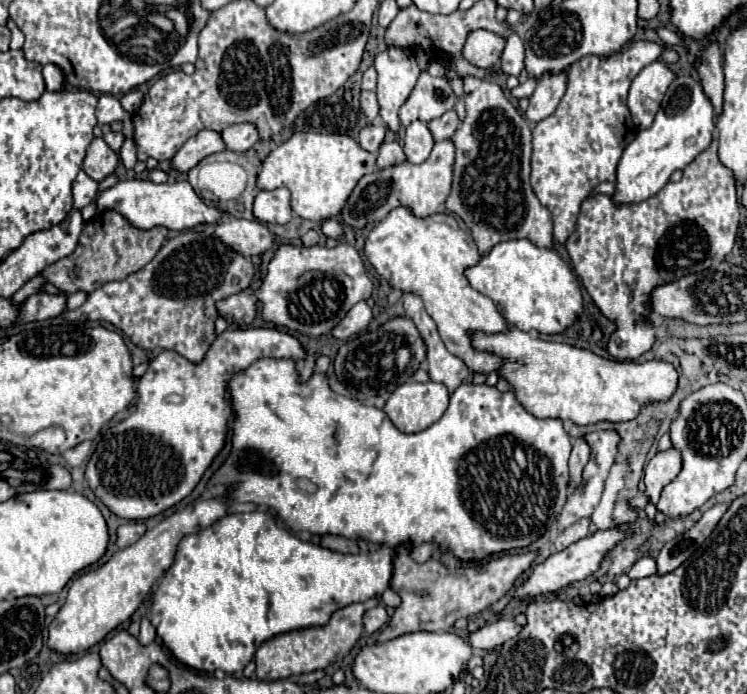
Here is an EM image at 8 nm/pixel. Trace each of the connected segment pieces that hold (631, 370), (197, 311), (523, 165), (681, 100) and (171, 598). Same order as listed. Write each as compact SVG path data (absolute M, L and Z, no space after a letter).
M508 325L502 333L470 333L470 343L476 351L482 353L494 353L500 363L502 371L500 377L504 377L518 401L524 405L526 411L530 411L534 417L558 417L562 421L570 419L576 425L592 425L598 421L630 421L638 415L640 407L648 401L666 401L672 397L678 373L672 365L664 361L646 361L646 363L634 363L634 361L614 361L614 359L602 359L594 355L588 349L578 349L566 343L552 343L544 339L534 339L524 331L518 331L514 325Z
M190 229L168 239L156 257L122 281L110 281L88 295L86 303L62 313L68 321L108 321L134 345L146 351L172 349L198 363L216 339L216 301L244 291L254 277L254 265L226 249L212 235Z
M466 77L464 81L464 101L466 101L466 119L454 133L452 141L456 145L456 163L454 163L454 183L452 193L446 201L446 209L462 217L470 229L474 243L480 255L486 255L496 243L508 239L528 239L530 243L552 249L552 215L532 191L530 185L530 155L532 155L532 131L528 121L520 111L504 97L502 89L496 83L482 81L476 77Z
M690 75L676 77L666 95L660 111L650 129L644 129L636 135L636 139L624 149L622 159L618 163L618 185L612 199L616 203L640 203L652 195L656 195L668 181L676 169L684 169L702 153L710 141L714 131L714 111L712 103L706 97L700 81Z
M252 511L252 513L234 513L234 515L226 515L222 519L218 519L214 525L202 529L200 533L192 533L186 535L176 549L174 555L174 563L170 565L170 569L164 573L162 581L158 583L154 595L152 595L152 607L150 607L150 623L156 627L158 637L162 639L162 643L172 651L172 655L186 667L192 667L196 671L206 671L206 673L214 673L214 671L224 671L224 673L238 673L246 667L248 661L252 661L254 651L258 649L260 643L264 643L266 639L284 633L284 631L294 631L294 629L302 629L302 627L310 627L310 625L324 625L330 615L350 603L356 601L366 601L374 595L382 595L382 591L390 585L390 577L392 577L392 555L394 549L390 549L388 545L378 545L376 551L368 551L368 553L338 553L332 549L324 549L320 545L314 543L304 543L298 537L294 537L290 531L278 527L276 519L266 513L266 511Z

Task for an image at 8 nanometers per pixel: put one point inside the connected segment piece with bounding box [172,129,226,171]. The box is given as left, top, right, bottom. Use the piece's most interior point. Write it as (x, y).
(207, 142)

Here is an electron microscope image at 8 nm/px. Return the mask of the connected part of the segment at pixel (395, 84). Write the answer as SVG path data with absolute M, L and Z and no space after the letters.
M388 47L378 53L374 57L374 69L378 73L376 97L380 103L380 115L392 131L398 131L398 109L408 99L422 69L412 51L402 47Z

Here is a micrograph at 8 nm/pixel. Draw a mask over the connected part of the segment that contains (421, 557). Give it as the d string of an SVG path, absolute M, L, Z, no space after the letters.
M425 542L418 546L418 548L413 548L416 550L411 550L411 557L417 563L424 563L429 558L431 558L435 545L431 542Z

